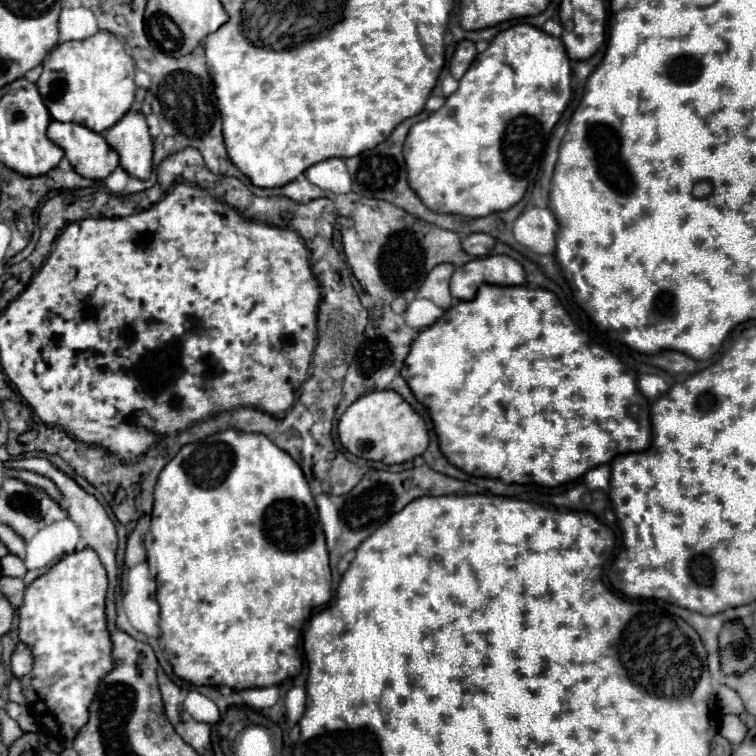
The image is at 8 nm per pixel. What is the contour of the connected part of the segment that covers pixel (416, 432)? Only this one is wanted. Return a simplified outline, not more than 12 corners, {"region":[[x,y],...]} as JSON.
{"region":[[370,391],[338,421],[340,443],[404,463],[428,447],[424,419],[396,391]]}

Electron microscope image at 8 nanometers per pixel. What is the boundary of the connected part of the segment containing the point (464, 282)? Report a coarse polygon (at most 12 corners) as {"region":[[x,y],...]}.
{"region":[[508,255],[458,267],[452,297],[470,301],[482,283],[524,285],[524,269]]}

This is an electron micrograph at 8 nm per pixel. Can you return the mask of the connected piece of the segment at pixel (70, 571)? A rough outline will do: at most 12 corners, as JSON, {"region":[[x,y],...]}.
{"region":[[86,547],[26,587],[20,679],[74,739],[112,669],[108,579]]}

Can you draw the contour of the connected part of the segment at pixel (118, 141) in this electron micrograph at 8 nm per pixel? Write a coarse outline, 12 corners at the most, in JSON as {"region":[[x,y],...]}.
{"region":[[140,111],[104,133],[120,167],[146,181],[152,137]]}

